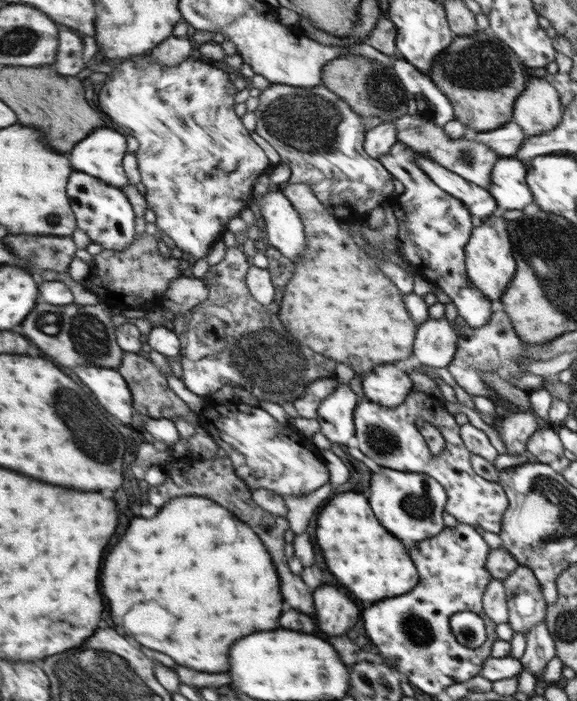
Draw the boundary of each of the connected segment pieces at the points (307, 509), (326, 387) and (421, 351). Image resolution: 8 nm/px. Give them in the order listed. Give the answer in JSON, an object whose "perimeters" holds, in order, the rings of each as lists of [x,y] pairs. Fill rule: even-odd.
{"perimeters":[[[[329,482],[319,486],[305,496],[283,496],[285,507],[287,507],[287,520],[290,521],[291,532],[294,535],[301,534],[307,528],[309,517],[329,498],[331,492]]],[[[317,378],[309,382],[299,397],[290,403],[301,418],[317,418],[319,406],[331,392],[335,391],[337,382],[335,378]]],[[[446,318],[427,319],[418,325],[413,348],[415,358],[423,366],[446,368],[453,362],[458,348],[457,331]]]]}

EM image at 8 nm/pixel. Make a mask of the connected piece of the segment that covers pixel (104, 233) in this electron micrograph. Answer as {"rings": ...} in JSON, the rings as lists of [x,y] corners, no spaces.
{"rings":[[[73,172],[68,186],[70,204],[78,220],[78,228],[83,229],[92,242],[99,244],[103,249],[127,250],[135,242],[135,216],[132,203],[123,189],[86,172]]]}

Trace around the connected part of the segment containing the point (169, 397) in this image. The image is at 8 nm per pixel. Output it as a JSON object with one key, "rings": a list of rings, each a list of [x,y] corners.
{"rings":[[[125,352],[122,366],[117,368],[130,385],[131,392],[134,393],[134,407],[144,418],[168,418],[175,420],[175,417],[187,417],[192,423],[200,425],[202,416],[195,413],[177,394],[175,390],[169,388],[167,378],[161,368],[151,359],[144,358],[136,353]]]}

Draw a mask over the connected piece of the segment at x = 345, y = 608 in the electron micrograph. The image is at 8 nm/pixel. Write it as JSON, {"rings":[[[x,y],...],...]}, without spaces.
{"rings":[[[321,586],[315,590],[315,624],[329,636],[345,634],[359,616],[357,606],[347,594],[333,586]]]}

